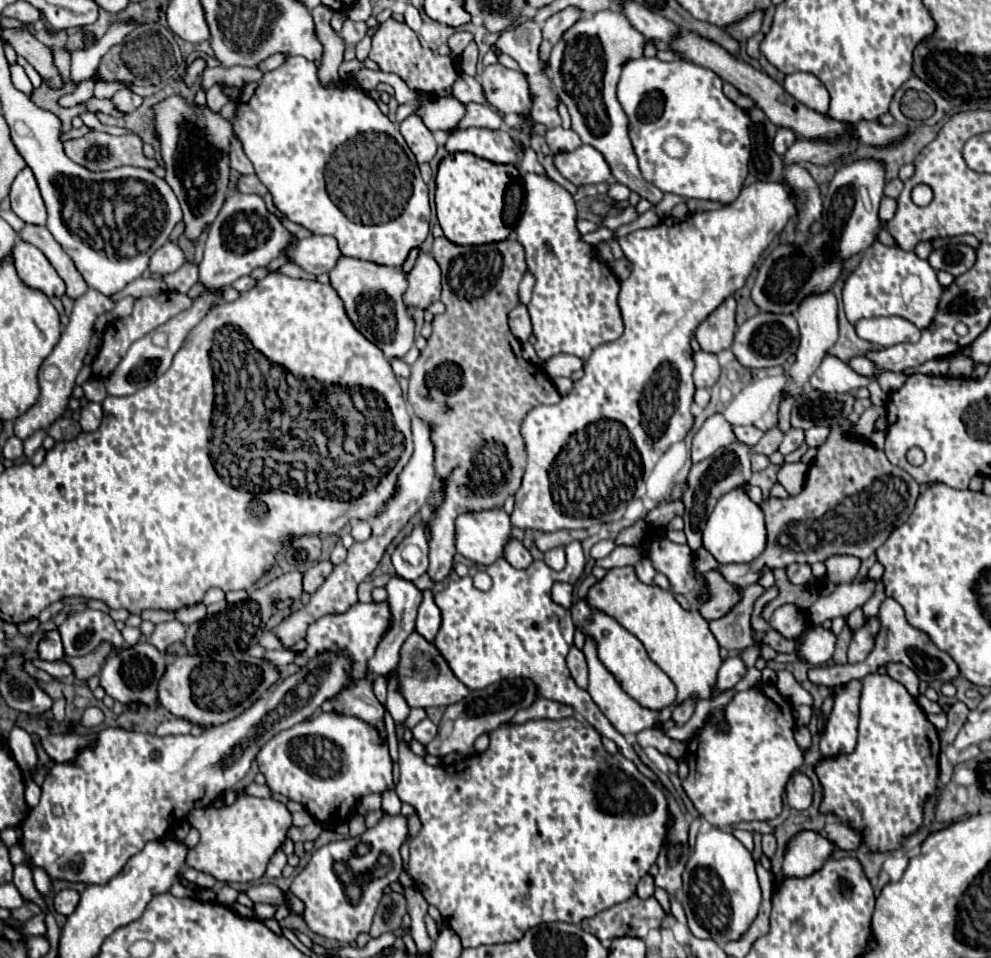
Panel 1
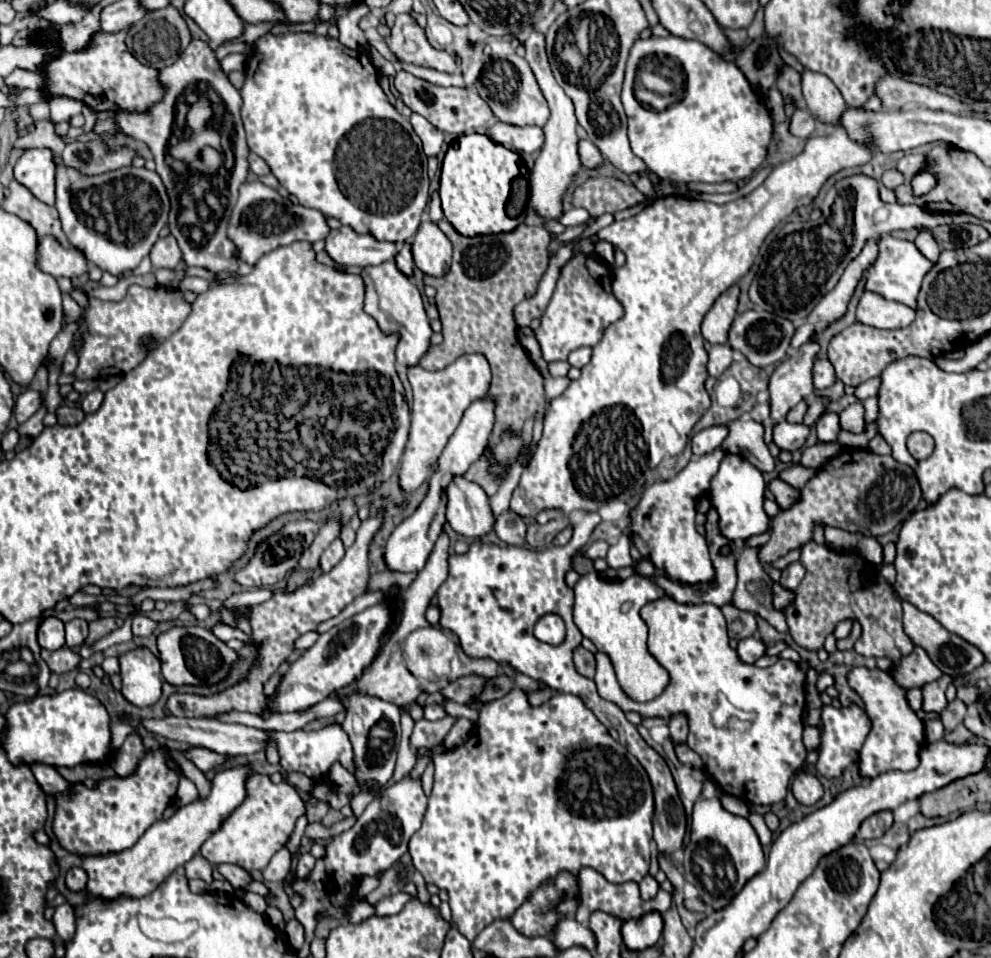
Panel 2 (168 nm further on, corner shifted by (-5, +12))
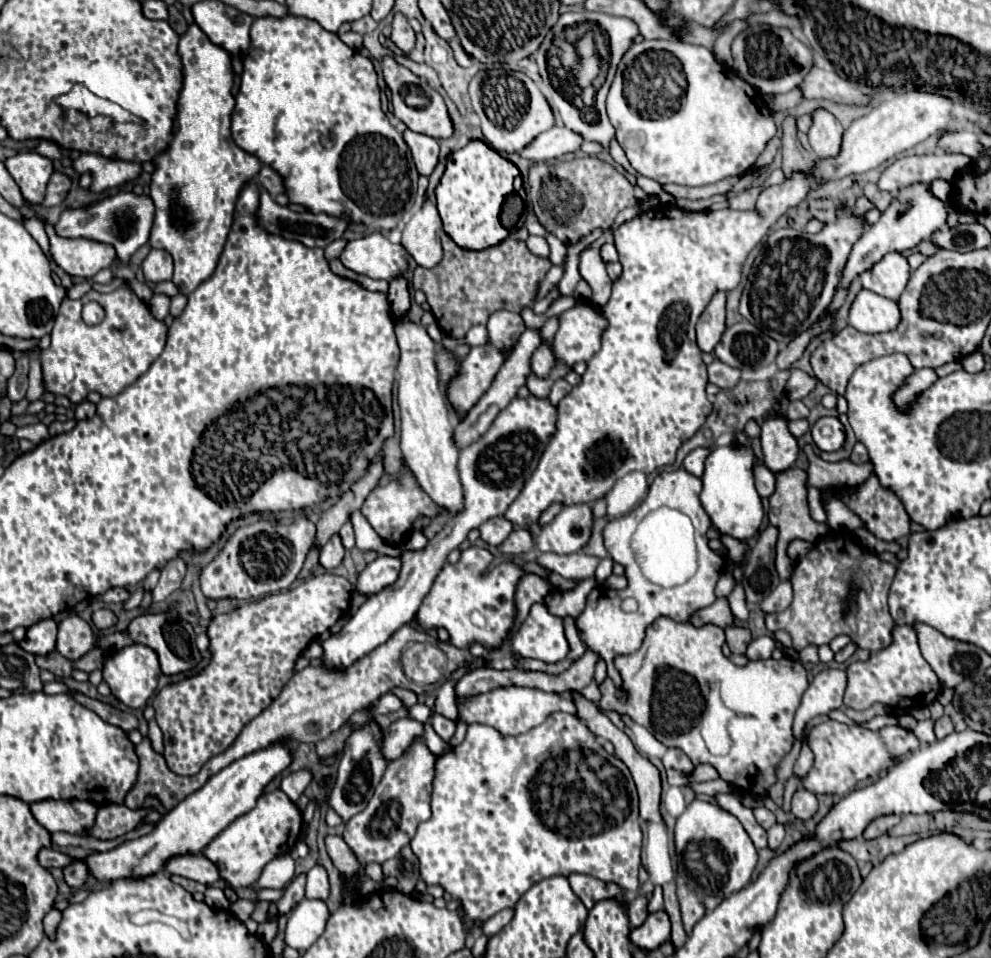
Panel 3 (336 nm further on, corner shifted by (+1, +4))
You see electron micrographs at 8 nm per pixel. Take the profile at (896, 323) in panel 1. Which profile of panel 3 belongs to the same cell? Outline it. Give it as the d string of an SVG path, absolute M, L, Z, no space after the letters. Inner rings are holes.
M862 290L850 308L848 322L864 334L890 332L900 322L900 308L888 298L882 298L870 290Z

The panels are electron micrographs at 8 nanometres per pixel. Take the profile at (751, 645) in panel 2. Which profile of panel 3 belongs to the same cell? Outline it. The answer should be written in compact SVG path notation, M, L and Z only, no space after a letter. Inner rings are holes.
M760 636L750 642L750 646L746 648L746 656L748 656L748 660L768 660L774 648L776 648L774 638Z

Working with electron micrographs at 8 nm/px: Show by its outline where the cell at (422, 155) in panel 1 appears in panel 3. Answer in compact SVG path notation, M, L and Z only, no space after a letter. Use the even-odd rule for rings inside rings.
M412 130L404 132L404 140L412 152L418 172L424 176L430 176L438 162L438 140L426 134L414 134Z

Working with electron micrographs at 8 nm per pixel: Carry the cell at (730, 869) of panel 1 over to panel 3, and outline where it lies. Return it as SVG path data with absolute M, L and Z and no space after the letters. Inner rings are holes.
M694 800L676 820L676 854L684 864L686 882L706 896L730 896L742 890L756 868L758 856L744 826L730 812L704 800Z

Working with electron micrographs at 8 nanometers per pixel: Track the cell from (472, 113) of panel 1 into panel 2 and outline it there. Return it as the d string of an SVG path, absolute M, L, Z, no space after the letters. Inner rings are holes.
M404 70L396 72L394 86L400 92L402 102L412 112L424 116L430 124L434 124L442 132L452 133L456 136L474 133L485 134L498 121L492 114L492 110L488 110L488 104L478 96L478 92L470 92L466 88L452 88L452 86L450 88L436 86L436 84L430 84L422 78L416 78Z

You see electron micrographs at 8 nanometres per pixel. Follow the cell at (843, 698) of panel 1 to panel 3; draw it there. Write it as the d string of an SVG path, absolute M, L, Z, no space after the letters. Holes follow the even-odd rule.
M826 720L818 724L808 734L808 746L814 752L814 764L810 772L802 778L802 786L814 794L848 794L856 782L876 774L882 768L892 768L894 758L918 748L918 738L902 728L902 726L888 726L878 732L864 730L860 726L840 724L836 720Z

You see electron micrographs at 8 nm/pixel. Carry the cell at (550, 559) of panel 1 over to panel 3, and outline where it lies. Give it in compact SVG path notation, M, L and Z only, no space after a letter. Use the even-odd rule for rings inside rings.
M586 504L564 506L562 512L540 530L536 548L540 552L574 554L588 542L590 526L592 510Z

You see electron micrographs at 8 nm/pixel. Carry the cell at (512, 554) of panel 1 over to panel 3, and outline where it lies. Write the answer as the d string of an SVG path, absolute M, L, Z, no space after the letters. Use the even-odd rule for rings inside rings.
M504 516L498 518L490 518L480 526L480 538L488 544L500 546L510 534L512 534L512 522L508 522Z

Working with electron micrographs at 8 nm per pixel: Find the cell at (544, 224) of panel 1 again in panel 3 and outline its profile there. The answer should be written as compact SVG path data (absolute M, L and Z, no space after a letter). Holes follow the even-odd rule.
M576 302L570 310L562 312L558 332L554 334L554 360L574 366L576 362L590 360L602 344L602 334L608 326L600 308L592 302Z

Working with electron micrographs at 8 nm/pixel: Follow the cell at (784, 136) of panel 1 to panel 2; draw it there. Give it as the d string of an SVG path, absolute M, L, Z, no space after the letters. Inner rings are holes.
M796 110L790 118L790 132L800 138L808 138L816 128L816 120L808 110Z

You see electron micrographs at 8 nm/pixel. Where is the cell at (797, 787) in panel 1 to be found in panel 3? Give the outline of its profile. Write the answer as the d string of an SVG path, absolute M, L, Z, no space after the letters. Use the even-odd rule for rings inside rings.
M798 788L792 796L792 814L798 820L808 820L814 816L814 812L818 810L818 800L816 794L806 790L806 788Z

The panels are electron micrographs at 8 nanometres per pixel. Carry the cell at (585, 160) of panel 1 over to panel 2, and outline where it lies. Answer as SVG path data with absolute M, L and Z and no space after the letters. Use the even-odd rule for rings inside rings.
M580 140L578 150L580 150L580 160L582 160L584 166L596 168L596 166L602 164L602 154L590 140Z

